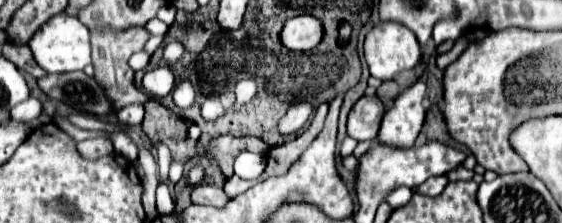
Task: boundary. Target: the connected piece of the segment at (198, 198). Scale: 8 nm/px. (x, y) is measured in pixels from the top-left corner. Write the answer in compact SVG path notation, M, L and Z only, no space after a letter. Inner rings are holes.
M198 185L192 191L192 203L196 205L212 205L212 207L224 207L228 203L228 195L224 189L210 187L210 185Z

